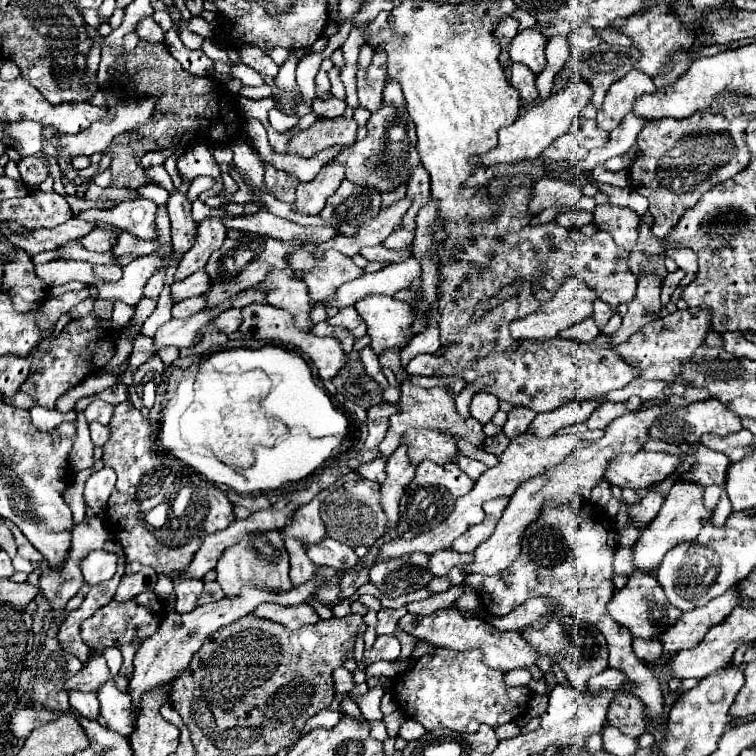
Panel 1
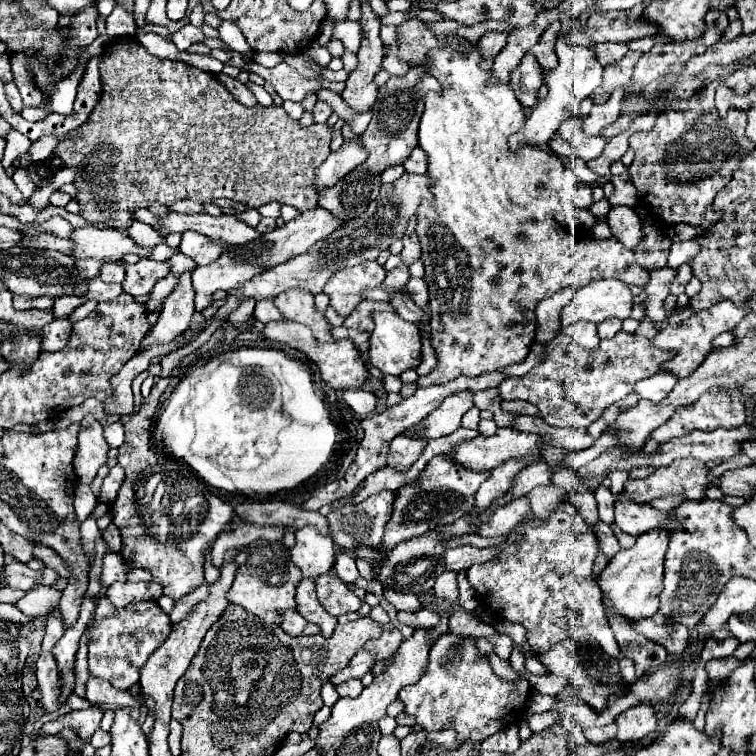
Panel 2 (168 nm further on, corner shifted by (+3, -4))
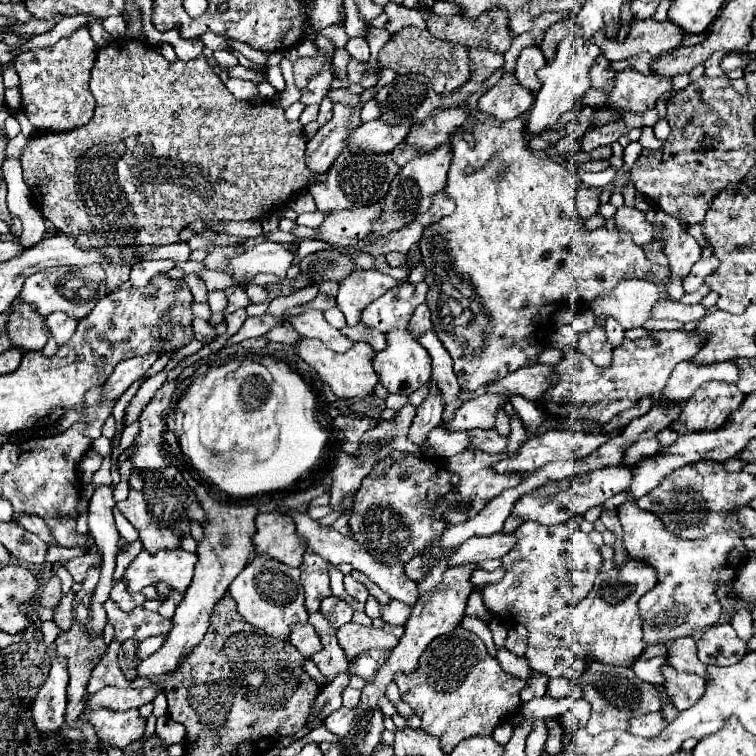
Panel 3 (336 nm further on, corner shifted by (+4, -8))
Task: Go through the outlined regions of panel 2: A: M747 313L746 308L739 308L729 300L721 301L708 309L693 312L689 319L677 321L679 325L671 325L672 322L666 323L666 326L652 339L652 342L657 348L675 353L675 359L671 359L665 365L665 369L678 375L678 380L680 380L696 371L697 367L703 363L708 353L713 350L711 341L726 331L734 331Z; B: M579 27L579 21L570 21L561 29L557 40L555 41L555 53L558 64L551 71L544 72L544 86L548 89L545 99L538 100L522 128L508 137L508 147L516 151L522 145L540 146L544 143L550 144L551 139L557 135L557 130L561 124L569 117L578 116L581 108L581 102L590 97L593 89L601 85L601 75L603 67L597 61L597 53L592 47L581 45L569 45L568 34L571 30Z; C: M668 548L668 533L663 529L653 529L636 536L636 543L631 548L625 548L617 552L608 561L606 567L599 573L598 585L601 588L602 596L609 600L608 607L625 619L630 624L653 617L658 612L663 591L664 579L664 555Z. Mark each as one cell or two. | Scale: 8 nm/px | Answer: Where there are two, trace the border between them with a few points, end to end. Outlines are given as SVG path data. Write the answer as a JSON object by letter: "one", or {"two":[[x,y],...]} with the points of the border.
{"A":"one","B":"one","C":"one"}

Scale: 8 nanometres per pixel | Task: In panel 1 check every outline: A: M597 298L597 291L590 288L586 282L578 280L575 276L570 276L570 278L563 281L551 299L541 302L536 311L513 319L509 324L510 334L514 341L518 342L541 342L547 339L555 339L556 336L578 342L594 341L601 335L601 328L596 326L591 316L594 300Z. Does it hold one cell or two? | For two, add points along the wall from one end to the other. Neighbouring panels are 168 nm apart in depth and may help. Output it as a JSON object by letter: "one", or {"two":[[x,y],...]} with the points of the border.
{"A":{"two":[[591,316],[587,316],[580,322],[573,322],[563,327],[557,333],[558,335]]}}

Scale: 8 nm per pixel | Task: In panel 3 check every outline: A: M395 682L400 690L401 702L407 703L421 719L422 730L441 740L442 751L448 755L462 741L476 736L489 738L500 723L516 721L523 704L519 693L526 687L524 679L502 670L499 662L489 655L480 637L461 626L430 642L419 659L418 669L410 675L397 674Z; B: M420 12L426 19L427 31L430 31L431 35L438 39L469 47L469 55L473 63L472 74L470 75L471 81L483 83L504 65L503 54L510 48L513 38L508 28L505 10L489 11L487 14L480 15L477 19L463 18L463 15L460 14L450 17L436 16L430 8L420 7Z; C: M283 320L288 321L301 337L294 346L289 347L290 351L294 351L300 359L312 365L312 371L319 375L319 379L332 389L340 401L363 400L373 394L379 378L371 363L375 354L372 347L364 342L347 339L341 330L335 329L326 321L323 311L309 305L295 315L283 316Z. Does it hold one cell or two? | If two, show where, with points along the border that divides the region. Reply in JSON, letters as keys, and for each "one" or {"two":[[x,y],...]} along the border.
{"A":"one","B":{"two":[[469,48],[472,46],[486,46],[502,54]]},"C":{"two":[[301,338],[317,338],[328,348],[336,352],[345,351],[354,342]]}}

